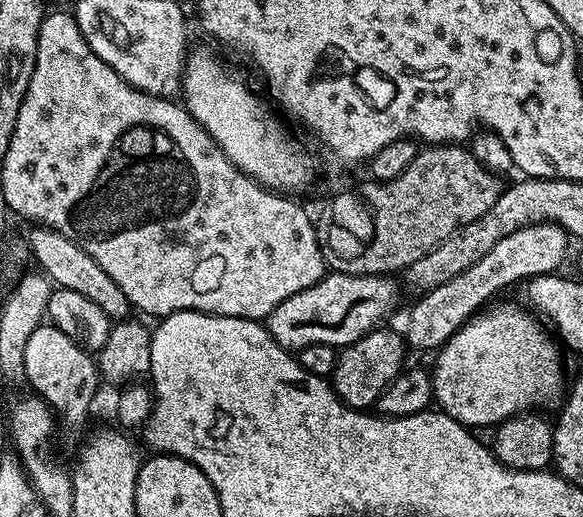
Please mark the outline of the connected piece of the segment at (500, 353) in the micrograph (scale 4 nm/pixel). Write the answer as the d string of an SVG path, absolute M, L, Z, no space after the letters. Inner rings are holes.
M515 304L490 308L472 316L443 343L443 347L438 349L436 356L439 357L435 360L431 378L435 387L434 403L457 423L466 424L472 429L486 424L498 426L511 416L538 409L538 404L547 404L559 391L564 391L564 353L556 337L541 323L540 317L526 307L518 308Z

